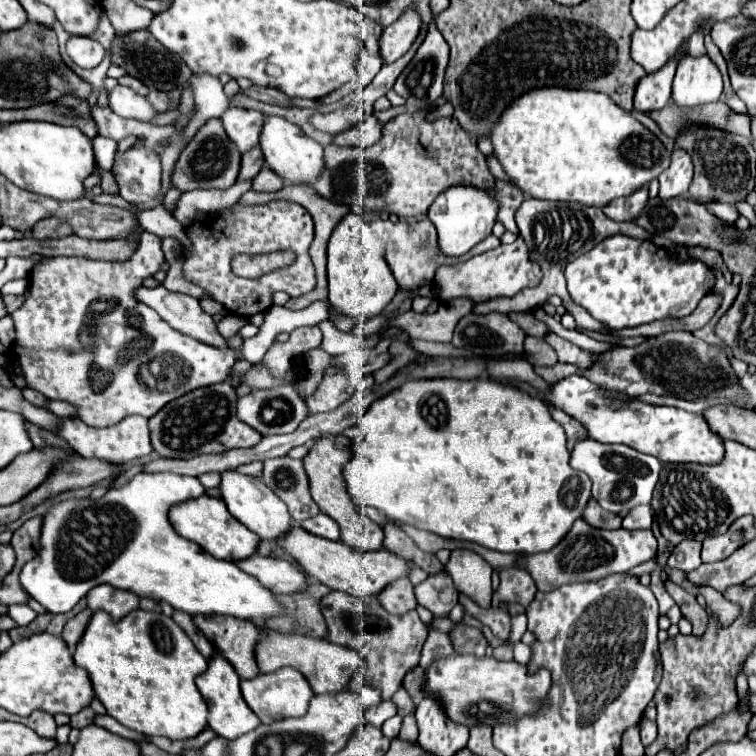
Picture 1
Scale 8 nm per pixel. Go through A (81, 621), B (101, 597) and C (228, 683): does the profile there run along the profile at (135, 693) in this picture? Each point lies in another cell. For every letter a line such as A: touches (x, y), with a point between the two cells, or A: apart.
A: touches (83, 632)
B: touches (111, 615)
C: touches (201, 693)

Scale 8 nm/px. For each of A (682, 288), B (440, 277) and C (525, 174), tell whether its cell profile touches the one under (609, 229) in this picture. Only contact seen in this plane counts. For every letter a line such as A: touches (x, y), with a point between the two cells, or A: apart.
A: touches (585, 253)
B: touches (525, 288)
C: touches (564, 202)

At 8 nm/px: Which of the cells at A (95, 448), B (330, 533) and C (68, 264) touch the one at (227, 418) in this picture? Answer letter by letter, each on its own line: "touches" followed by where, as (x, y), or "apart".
A: touches (150, 434)
B: apart
C: touches (187, 393)

